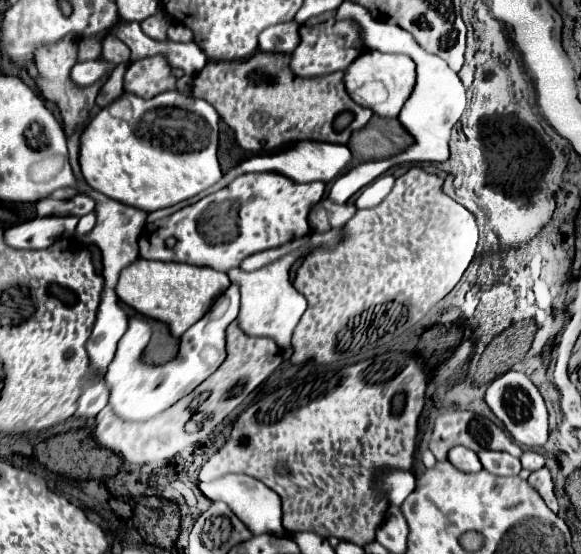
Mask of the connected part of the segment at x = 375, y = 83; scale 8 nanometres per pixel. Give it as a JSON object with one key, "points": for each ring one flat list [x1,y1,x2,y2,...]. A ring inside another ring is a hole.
{"points":[[365,51,361,57,357,57,345,71,345,87,351,99,371,109,375,115,383,119,397,119,401,107,411,97,415,87,415,63,407,55,387,55,381,51]]}

